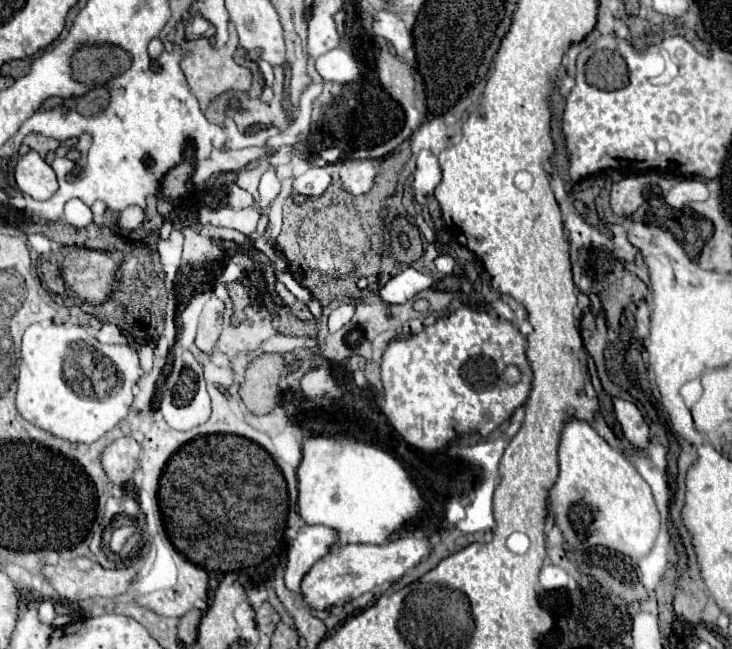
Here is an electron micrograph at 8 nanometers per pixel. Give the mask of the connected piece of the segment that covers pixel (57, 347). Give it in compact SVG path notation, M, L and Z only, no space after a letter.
M55 323L27 327L17 367L21 417L71 443L93 443L125 419L133 403L133 385L143 375L131 345L103 345L85 327Z

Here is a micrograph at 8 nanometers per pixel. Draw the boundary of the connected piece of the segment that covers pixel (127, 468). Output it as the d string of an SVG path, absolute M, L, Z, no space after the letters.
M119 437L113 443L109 443L103 453L101 453L101 465L107 473L107 477L115 485L123 485L129 481L135 465L137 465L137 455L141 447L133 437Z

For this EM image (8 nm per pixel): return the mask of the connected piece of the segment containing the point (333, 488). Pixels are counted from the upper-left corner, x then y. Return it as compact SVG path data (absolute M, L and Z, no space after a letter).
M305 437L303 459L297 469L299 513L309 525L327 525L339 531L339 545L383 543L405 521L423 511L423 499L403 465L377 445L355 439Z

